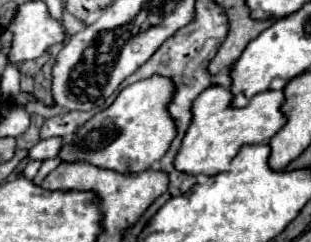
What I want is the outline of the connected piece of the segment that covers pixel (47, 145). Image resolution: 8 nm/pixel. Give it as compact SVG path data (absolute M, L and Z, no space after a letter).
M51 137L51 139L43 139L39 141L35 147L29 149L29 159L49 159L49 157L57 157L57 153L61 151L61 137Z

